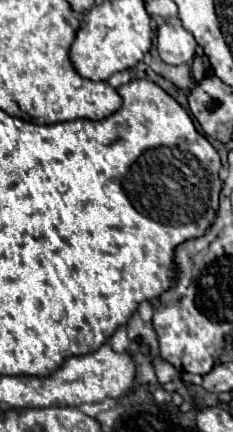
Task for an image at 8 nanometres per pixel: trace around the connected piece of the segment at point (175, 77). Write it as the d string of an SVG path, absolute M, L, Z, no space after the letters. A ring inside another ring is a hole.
M155 47L151 49L151 57L153 57L151 69L153 69L157 75L165 77L167 81L171 81L175 87L179 87L179 89L183 89L183 91L187 91L187 89L191 87L191 73L189 73L189 67L187 67L187 65L177 65L177 67L173 67L173 65L163 63L163 61L159 59Z

